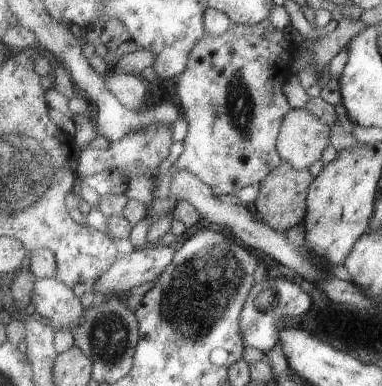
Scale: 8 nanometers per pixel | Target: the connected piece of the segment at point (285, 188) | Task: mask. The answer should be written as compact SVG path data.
M283 162L260 183L255 207L261 215L261 221L277 232L286 233L291 227L302 223L307 210L307 195L313 185L312 173L308 169L298 170L292 164Z

